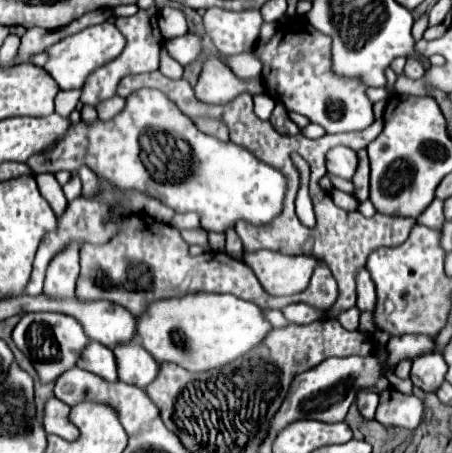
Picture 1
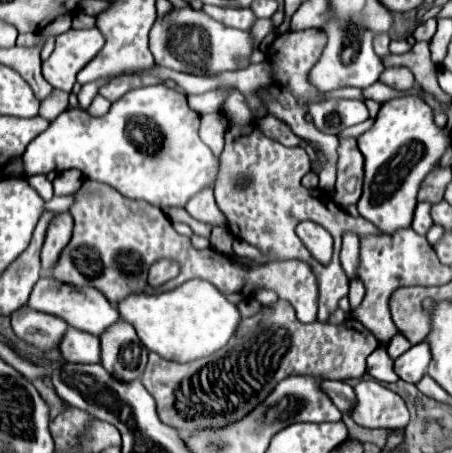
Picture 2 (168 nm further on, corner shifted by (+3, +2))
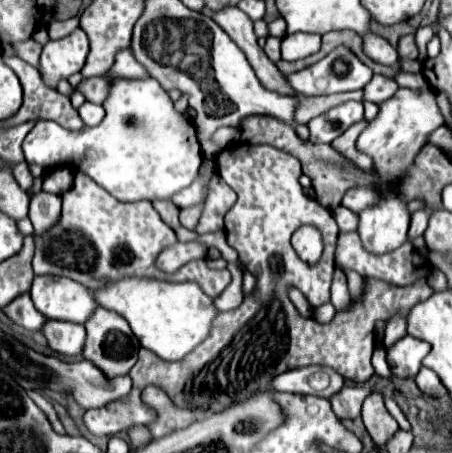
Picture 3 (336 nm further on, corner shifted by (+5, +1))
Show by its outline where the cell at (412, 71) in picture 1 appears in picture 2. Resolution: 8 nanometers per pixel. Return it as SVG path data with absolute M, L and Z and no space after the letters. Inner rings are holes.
M386 68L380 76L380 82L384 82L390 88L406 92L414 86L414 76L408 68Z

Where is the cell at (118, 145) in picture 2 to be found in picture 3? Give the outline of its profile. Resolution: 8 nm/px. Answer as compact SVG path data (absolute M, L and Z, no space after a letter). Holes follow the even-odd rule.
M114 79L112 93L104 101L106 117L98 127L84 127L80 131L70 131L58 125L56 121L38 121L36 127L26 135L22 149L28 163L40 165L44 169L54 167L76 167L104 187L118 201L154 201L154 199L172 199L174 193L186 189L202 165L202 151L196 137L194 123L176 111L174 101L162 89L156 79Z

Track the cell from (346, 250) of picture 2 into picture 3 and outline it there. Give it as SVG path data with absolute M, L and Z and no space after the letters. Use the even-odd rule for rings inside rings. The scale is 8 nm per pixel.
M340 205L340 207L332 209L332 215L334 215L334 219L336 219L338 227L340 227L340 233L352 233L352 231L358 229L358 215L352 213L350 209Z

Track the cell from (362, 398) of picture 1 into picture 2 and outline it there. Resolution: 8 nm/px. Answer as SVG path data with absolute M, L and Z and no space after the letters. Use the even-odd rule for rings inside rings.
M322 380L320 388L334 402L334 406L340 412L350 412L352 410L352 406L354 406L352 386L348 386L346 382L338 382L338 380Z

